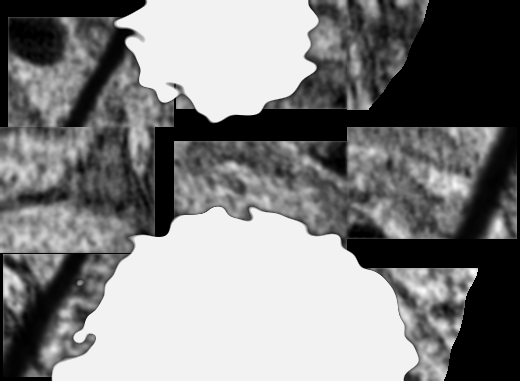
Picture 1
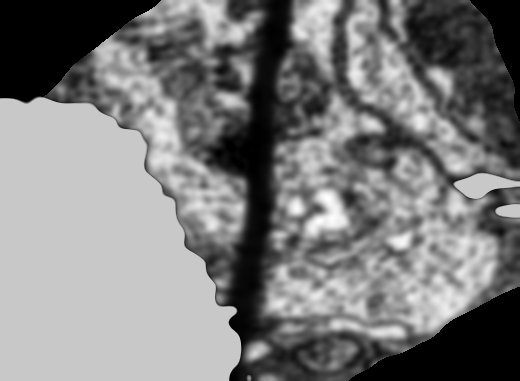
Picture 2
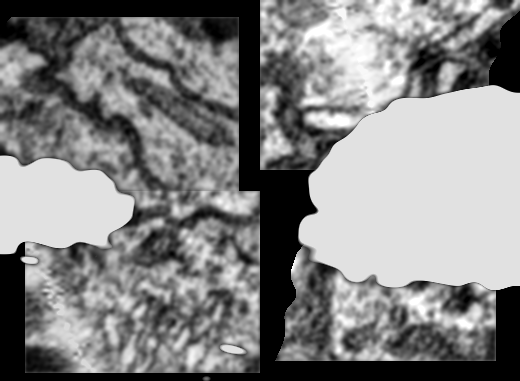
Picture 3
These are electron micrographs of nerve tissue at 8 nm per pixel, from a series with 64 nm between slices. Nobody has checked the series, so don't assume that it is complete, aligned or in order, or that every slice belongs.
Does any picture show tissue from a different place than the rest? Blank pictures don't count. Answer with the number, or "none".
none

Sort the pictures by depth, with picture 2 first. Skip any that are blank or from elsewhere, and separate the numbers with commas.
2, 3, 1

